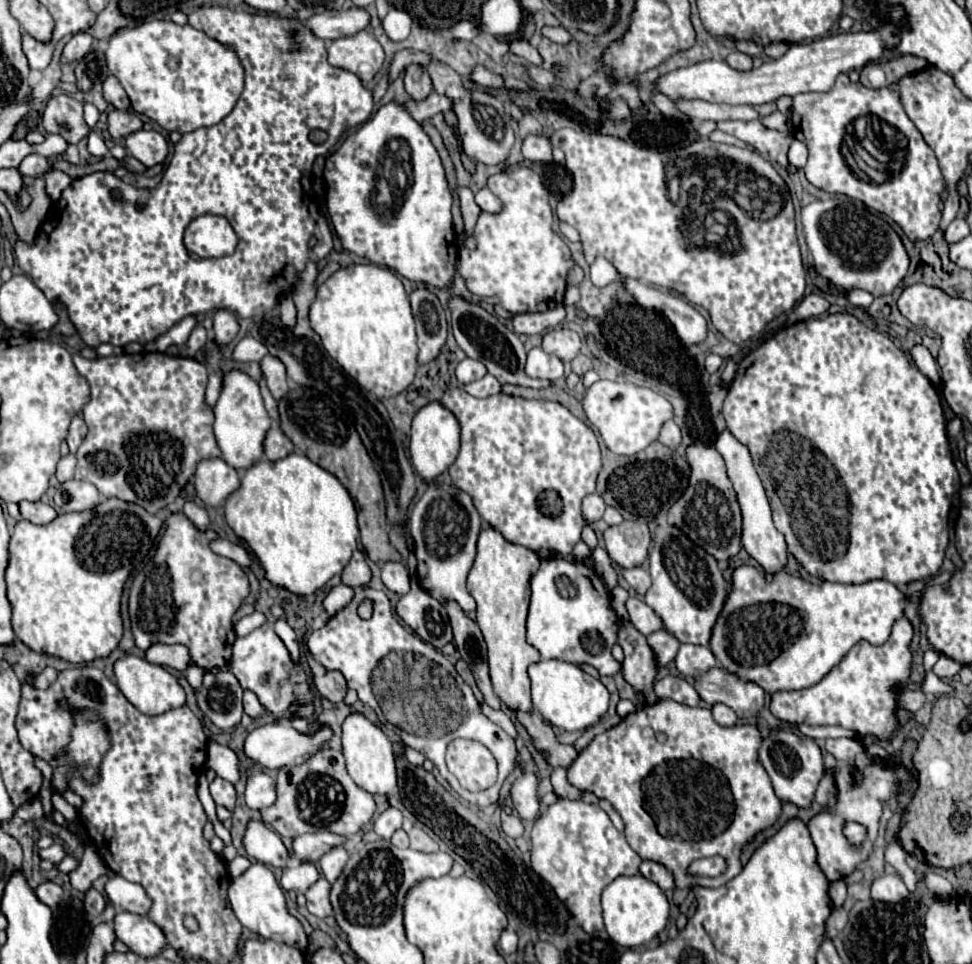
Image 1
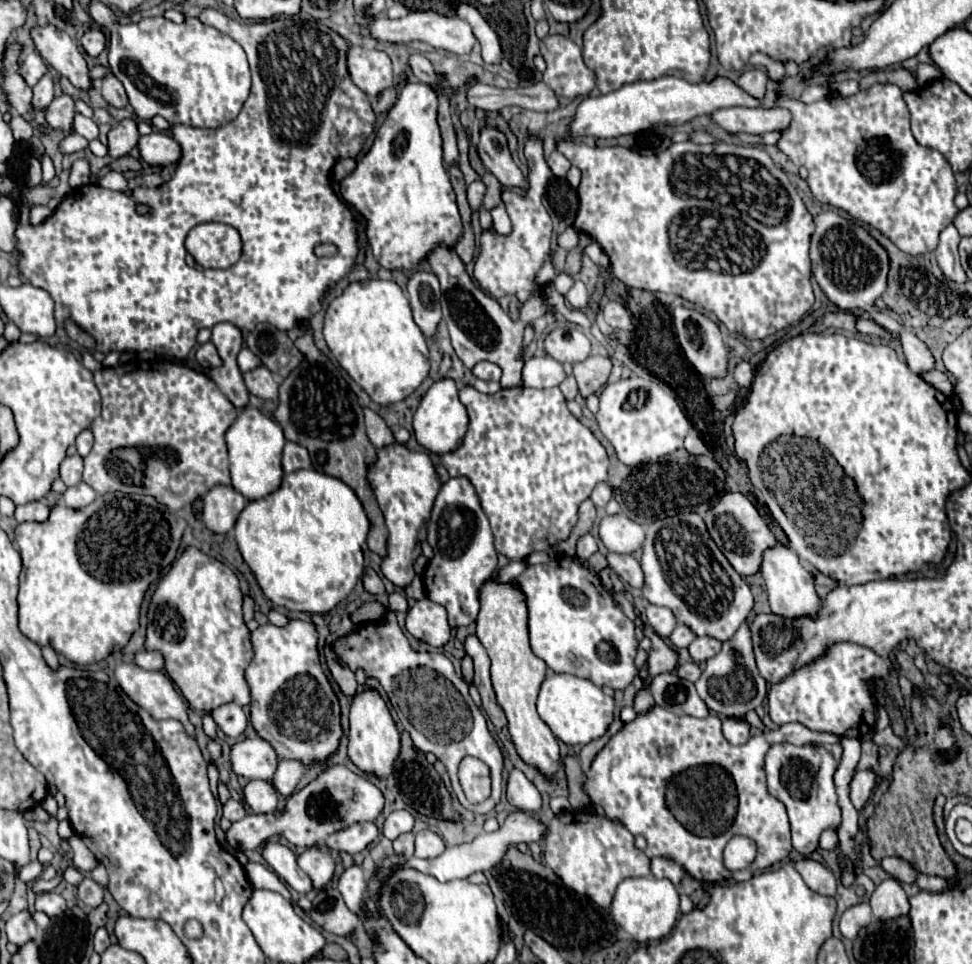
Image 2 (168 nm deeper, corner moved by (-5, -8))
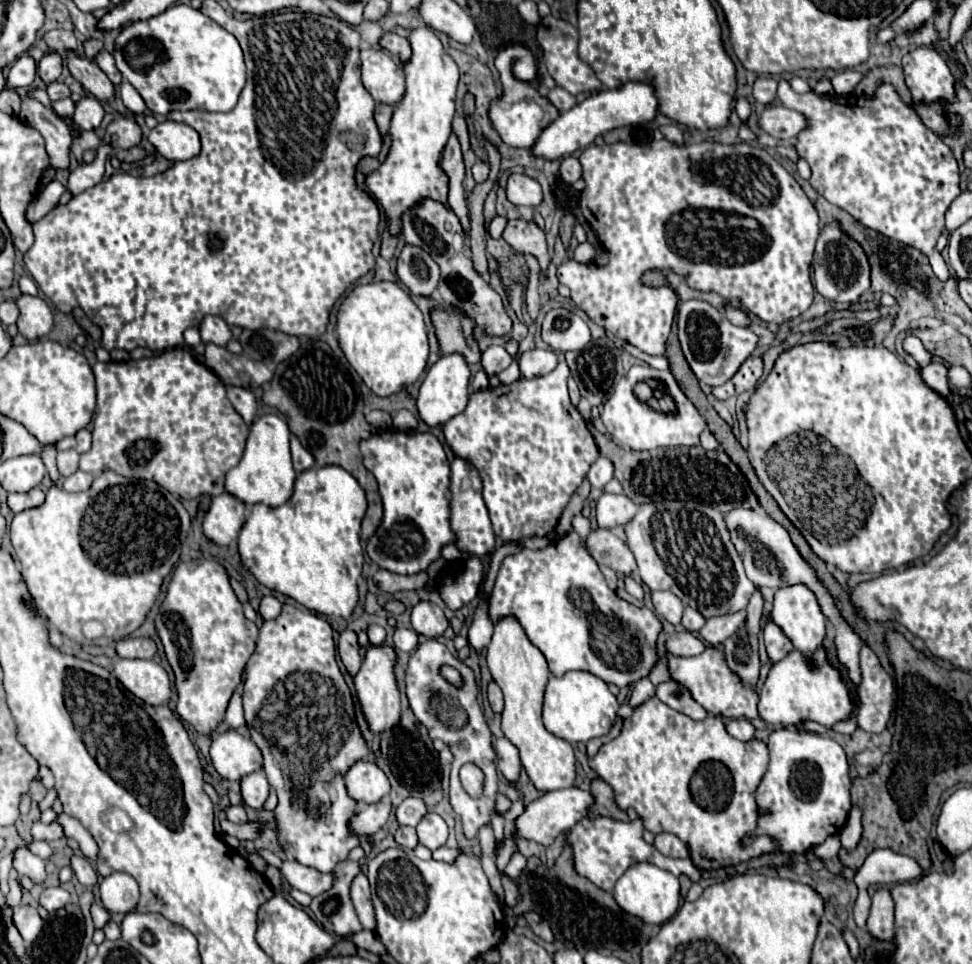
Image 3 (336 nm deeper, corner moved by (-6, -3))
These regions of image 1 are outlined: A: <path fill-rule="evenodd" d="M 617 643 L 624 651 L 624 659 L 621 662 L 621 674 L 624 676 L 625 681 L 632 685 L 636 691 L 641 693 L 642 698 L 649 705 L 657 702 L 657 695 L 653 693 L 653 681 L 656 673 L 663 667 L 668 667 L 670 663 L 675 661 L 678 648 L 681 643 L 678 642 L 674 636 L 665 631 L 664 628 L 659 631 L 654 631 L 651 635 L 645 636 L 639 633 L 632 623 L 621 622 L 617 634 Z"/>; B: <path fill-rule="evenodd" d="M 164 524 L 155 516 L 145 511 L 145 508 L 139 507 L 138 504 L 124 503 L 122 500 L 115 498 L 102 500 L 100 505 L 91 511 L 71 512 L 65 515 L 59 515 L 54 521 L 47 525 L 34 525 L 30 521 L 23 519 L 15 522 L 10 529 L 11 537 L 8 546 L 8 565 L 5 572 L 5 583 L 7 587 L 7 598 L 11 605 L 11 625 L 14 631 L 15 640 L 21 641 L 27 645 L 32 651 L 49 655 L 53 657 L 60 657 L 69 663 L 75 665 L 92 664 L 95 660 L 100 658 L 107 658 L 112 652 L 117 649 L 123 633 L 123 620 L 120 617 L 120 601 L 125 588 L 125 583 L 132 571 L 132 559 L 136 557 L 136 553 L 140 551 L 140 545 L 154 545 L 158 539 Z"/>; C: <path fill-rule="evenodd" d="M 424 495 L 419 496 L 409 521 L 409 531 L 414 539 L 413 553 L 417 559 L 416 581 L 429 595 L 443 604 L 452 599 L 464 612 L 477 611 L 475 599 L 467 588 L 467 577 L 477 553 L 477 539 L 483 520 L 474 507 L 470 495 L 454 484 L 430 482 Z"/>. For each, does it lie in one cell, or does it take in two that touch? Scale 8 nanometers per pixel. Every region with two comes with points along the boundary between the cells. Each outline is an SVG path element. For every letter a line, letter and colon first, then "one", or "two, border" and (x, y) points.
A: two, border (646, 636), (645, 639), (653, 654), (653, 660), (659, 668)
B: one
C: one

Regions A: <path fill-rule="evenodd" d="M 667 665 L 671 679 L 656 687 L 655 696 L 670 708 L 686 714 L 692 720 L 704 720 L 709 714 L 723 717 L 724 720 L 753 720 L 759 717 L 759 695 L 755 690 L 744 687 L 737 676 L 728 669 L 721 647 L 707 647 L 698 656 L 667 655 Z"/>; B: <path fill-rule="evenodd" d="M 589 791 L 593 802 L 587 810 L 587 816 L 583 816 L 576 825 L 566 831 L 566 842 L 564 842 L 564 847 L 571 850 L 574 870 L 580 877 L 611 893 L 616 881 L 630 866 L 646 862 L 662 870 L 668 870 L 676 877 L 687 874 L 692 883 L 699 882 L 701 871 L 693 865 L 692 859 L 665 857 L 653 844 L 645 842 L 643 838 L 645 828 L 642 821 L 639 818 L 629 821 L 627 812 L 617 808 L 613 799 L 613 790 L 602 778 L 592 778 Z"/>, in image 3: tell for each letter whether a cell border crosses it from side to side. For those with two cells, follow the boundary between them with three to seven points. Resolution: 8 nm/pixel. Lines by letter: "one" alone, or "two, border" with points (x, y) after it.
A: two, border (671, 679), (683, 683), (689, 689), (691, 695), (709, 713)
B: two, border (587, 815), (607, 815), (628, 821)

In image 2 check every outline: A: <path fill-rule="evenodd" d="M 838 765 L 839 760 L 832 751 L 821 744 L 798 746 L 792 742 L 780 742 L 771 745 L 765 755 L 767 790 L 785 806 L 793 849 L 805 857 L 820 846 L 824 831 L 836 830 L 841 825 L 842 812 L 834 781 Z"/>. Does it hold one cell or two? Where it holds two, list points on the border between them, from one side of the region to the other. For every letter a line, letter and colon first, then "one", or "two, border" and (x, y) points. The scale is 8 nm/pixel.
A: one

